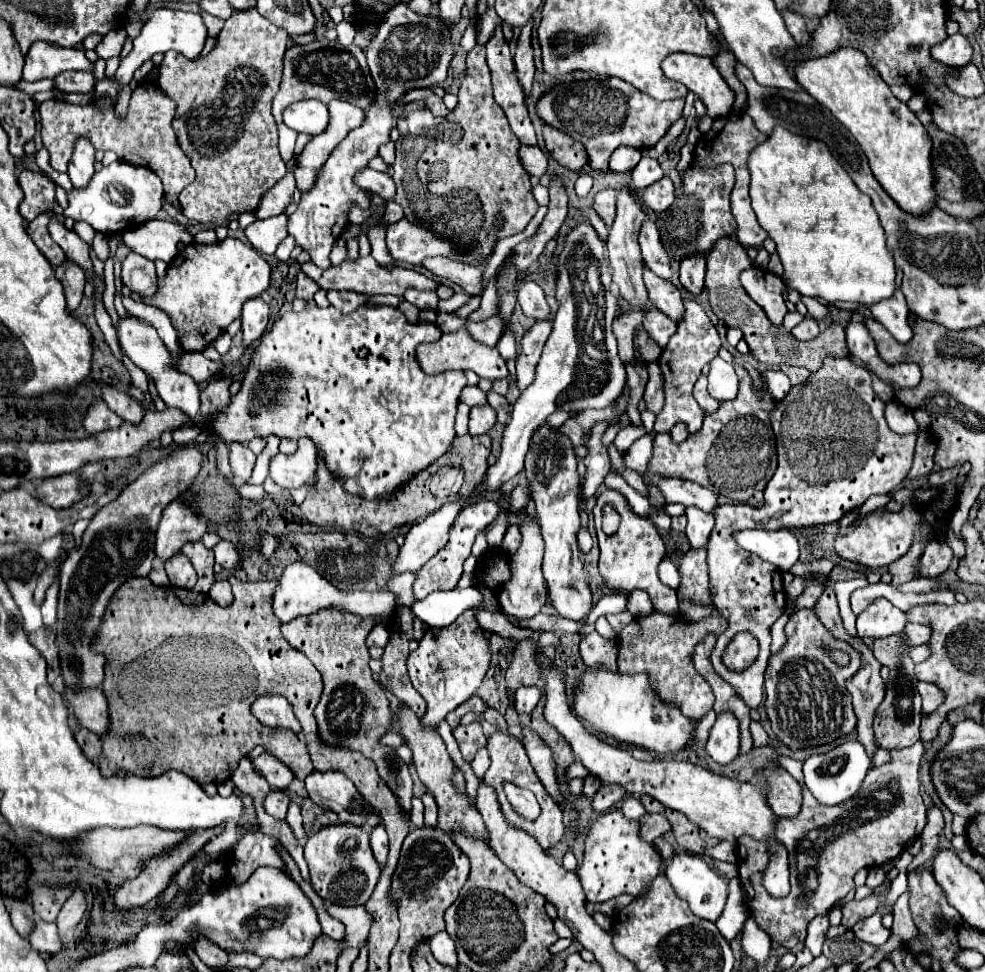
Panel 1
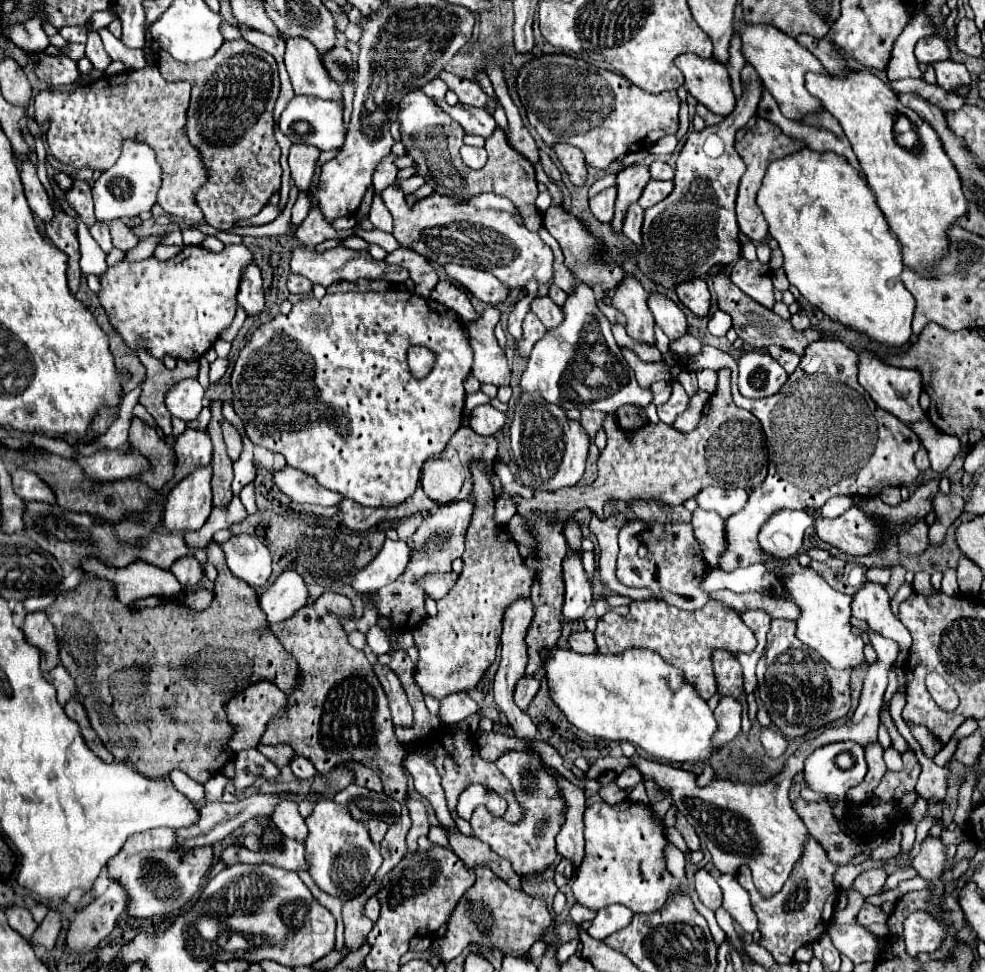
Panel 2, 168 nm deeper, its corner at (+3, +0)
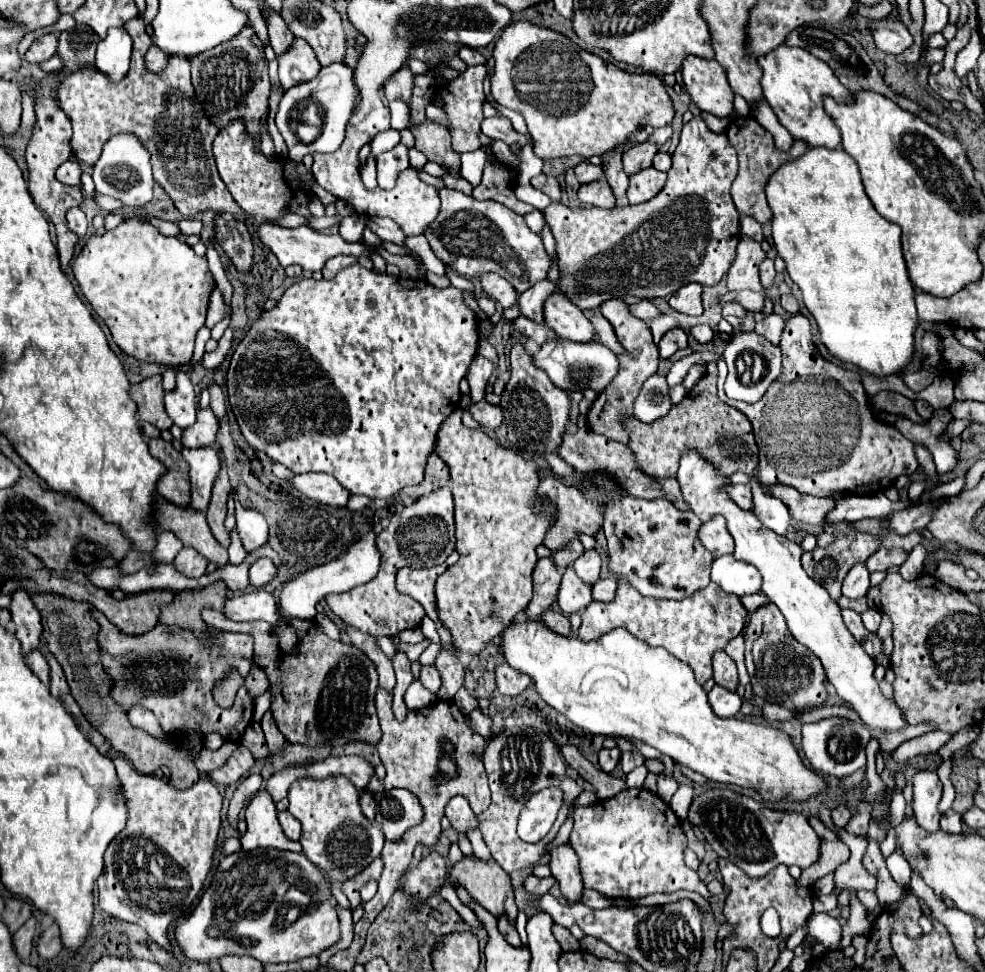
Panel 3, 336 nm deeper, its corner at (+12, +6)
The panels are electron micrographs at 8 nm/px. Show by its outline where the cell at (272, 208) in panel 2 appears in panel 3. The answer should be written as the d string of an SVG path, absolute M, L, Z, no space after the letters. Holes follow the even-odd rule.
M137 16L125 24L125 30L133 38L131 68L123 80L111 84L109 76L99 70L81 68L69 74L57 88L57 104L69 116L73 126L71 150L79 162L93 166L101 155L101 148L109 136L117 132L135 132L139 140L151 152L153 178L167 196L173 200L175 208L183 216L195 216L199 212L211 210L217 214L231 214L247 220L237 202L229 196L223 180L217 174L213 160L213 140L217 128L203 116L199 102L195 100L189 62L185 58L173 56L167 70L153 74L145 68L143 56L153 44L151 36L145 32L143 20ZM161 120L161 126L157 124Z

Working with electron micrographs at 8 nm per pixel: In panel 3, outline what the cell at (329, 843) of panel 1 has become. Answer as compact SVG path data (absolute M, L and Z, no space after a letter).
M343 776L327 780L297 780L289 790L289 812L303 826L299 840L303 854L321 868L331 882L351 880L381 854L385 836L381 836L381 828L361 814L359 792Z

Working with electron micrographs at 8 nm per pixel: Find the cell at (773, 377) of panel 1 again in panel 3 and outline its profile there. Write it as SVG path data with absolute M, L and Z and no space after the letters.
M755 332L733 334L733 338L727 342L727 346L723 350L723 358L729 366L729 376L725 380L725 394L733 400L743 400L749 404L761 400L761 396L767 392L769 384L781 372L781 350Z

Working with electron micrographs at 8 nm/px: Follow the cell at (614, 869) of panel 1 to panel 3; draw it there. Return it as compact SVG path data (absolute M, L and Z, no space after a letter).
M645 788L623 790L621 794L601 800L589 808L575 808L575 826L569 838L569 844L579 856L581 876L585 888L601 892L607 898L629 898L637 900L655 892L677 892L677 890L695 890L705 900L711 898L705 884L699 880L697 872L685 866L683 850L687 846L687 838L681 830L679 818L673 814L669 804L665 804L657 794Z

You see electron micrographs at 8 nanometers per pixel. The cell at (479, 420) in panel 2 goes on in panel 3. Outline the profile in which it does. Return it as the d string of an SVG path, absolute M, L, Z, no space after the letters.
M485 400L477 402L477 404L471 404L469 406L469 412L471 416L483 426L483 428L497 428L501 422L503 422L503 412L499 406L493 406Z

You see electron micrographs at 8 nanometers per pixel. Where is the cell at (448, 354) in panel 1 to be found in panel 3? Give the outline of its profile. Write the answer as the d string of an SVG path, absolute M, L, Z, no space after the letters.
M475 356L473 364L469 366L467 372L467 382L471 386L471 400L479 402L485 396L485 384L491 378L491 374L495 372L495 364L483 356Z

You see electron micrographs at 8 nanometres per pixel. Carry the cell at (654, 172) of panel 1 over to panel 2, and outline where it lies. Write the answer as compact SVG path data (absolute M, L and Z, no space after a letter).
M656 160L656 162L650 164L650 172L652 172L654 180L672 180L674 178L672 166L666 164L666 162L660 162L660 160Z

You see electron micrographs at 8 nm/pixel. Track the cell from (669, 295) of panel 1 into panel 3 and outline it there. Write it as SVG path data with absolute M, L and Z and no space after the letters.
M673 328L667 330L659 342L659 354L661 358L669 358L671 354L675 354L677 350L687 348L687 334L681 328Z

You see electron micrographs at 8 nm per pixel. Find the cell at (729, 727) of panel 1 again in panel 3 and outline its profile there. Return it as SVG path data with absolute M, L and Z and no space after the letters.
M715 684L713 690L709 692L709 704L711 704L711 708L713 708L713 712L717 716L721 716L721 718L733 718L739 712L743 700L735 692L725 690L723 686Z

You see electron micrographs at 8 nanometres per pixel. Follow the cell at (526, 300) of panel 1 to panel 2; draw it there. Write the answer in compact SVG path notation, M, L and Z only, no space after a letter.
M548 296L544 298L534 298L530 304L530 310L534 310L534 314L540 318L540 322L546 326L546 330L552 330L556 326L562 324L564 314L562 314L562 306L554 304Z

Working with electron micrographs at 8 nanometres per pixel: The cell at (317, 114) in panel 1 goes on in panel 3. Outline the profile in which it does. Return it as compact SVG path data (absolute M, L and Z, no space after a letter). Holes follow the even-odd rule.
M329 64L321 70L321 74L315 78L315 80L309 80L309 82L303 82L303 84L297 84L289 90L283 92L281 96L281 102L279 102L279 108L277 108L277 114L275 114L275 124L281 132L281 136L285 138L287 142L287 148L289 148L289 158L291 158L291 164L293 166L299 166L303 156L305 154L313 154L313 152L335 152L343 138L345 138L345 124L353 112L353 106L357 102L357 88L353 84L353 70L345 64ZM301 100L315 100L321 108L321 114L323 114L323 126L321 126L321 134L315 142L311 144L303 144L297 134L295 134L295 128L293 128L293 112L295 112L295 106L301 102Z

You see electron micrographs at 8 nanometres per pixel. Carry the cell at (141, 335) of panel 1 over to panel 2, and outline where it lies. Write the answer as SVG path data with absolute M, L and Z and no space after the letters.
M186 378L176 384L166 396L166 408L172 416L192 422L200 416L204 406L204 388L198 384L196 378Z

